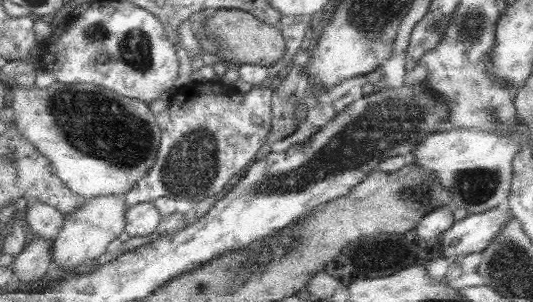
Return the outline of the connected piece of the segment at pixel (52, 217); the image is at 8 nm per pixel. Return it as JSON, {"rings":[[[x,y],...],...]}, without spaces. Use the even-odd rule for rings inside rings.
{"rings":[[[31,203],[27,206],[29,223],[40,239],[55,241],[66,225],[66,216],[60,209],[44,203]]]}

